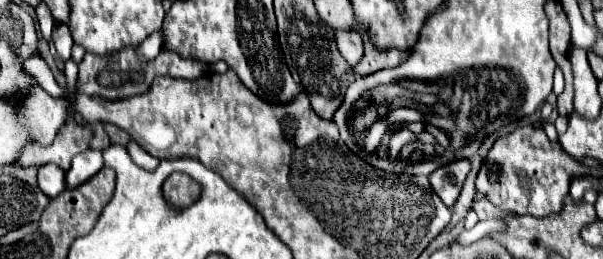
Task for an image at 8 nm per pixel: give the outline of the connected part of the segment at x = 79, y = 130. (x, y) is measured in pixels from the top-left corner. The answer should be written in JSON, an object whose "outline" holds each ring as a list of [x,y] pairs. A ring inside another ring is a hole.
{"outline":[[[73,119],[59,131],[59,135],[55,137],[55,141],[47,147],[41,147],[41,145],[29,145],[21,159],[19,159],[19,165],[21,167],[29,167],[29,165],[45,165],[45,163],[55,163],[59,165],[61,169],[69,169],[71,167],[71,159],[81,153],[81,151],[87,151],[89,149],[89,129],[77,125]]]}

